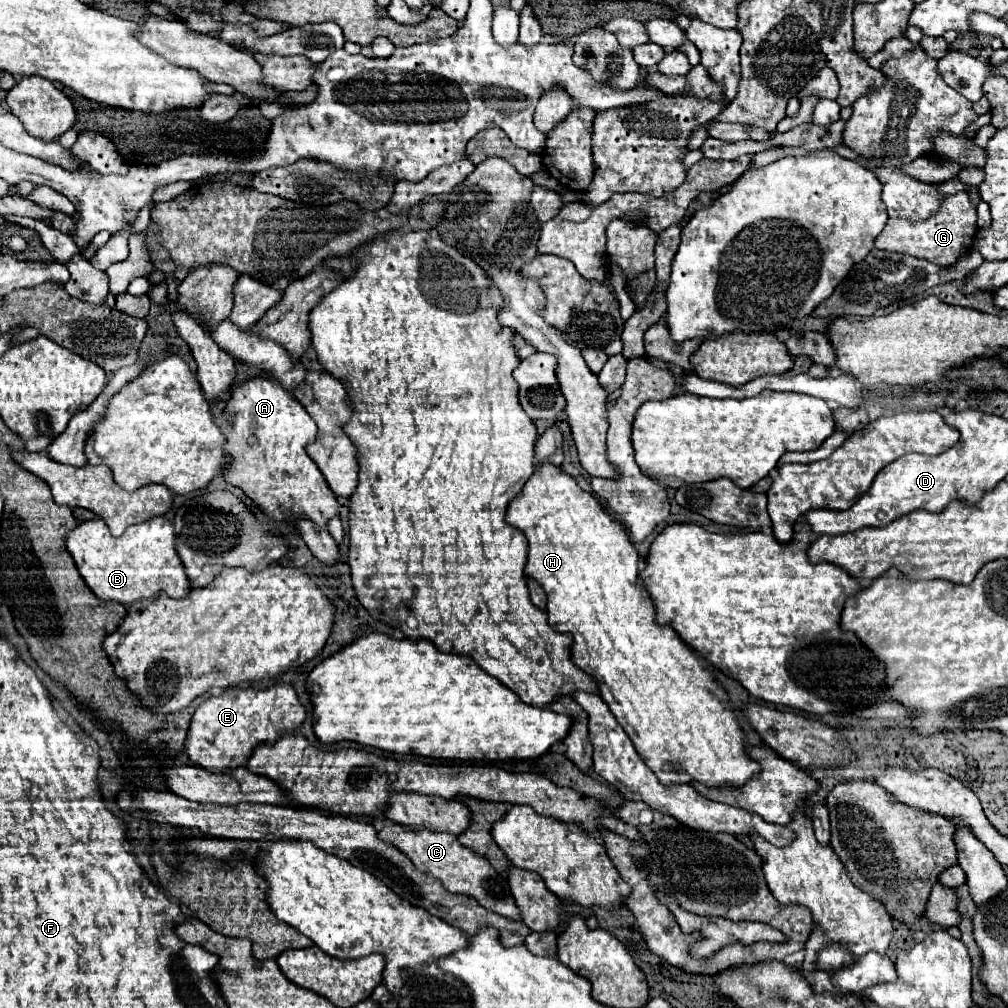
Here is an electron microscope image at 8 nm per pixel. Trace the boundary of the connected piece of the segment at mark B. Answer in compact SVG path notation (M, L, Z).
M164 516L134 524L118 538L110 534L102 518L80 522L68 532L66 546L84 582L100 600L116 600L130 606L136 600L154 600L160 592L170 598L184 598L190 592L186 570L176 554L174 528Z

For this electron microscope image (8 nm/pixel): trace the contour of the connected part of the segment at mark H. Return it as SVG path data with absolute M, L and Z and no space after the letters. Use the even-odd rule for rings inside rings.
M540 462L536 468L534 468L534 474L530 476L530 480L524 484L522 492L510 502L508 506L508 512L506 512L506 522L514 528L518 528L526 540L528 540L528 562L526 562L526 578L532 578L536 580L544 592L548 594L548 608L546 608L546 614L548 614L548 622L550 626L556 630L556 632L564 632L564 634L572 634L574 638L574 644L572 644L572 662L582 670L586 672L588 676L592 676L598 686L600 686L600 696L602 700L610 706L610 712L614 714L614 718L618 720L618 724L624 728L624 732L630 736L630 740L634 742L638 754L644 758L646 766L652 768L652 772L658 776L658 780L664 784L664 786L676 786L676 784L692 784L692 782L700 782L704 786L710 786L710 788L740 788L744 786L748 780L752 780L754 776L760 774L760 764L754 762L752 758L748 758L746 754L746 734L744 730L740 728L740 722L734 714L734 710L730 710L730 702L728 702L728 694L724 690L724 686L714 678L712 670L706 668L696 656L694 652L678 638L678 634L668 628L668 626L658 626L654 622L654 606L650 602L650 596L642 590L642 586L638 586L638 562L640 562L640 556L634 548L634 544L630 542L622 522L618 522L614 516L610 516L602 504L598 502L596 496L584 492L576 480L566 474L560 466L554 466L552 462Z

